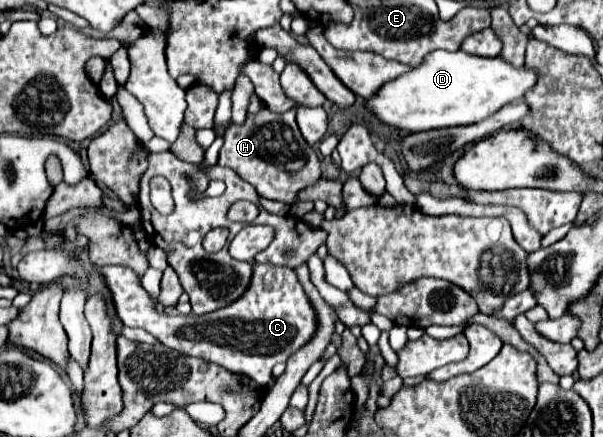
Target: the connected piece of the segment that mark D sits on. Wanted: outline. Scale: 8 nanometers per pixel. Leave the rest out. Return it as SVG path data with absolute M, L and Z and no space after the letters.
M436 51L430 53L424 61L424 65L412 69L404 77L398 77L396 81L390 81L376 93L376 97L368 99L368 109L386 125L406 131L430 131L430 129L446 129L446 127L460 127L460 125L474 125L496 111L500 111L504 105L510 105L514 101L524 99L526 91L530 91L538 81L536 69L528 69L526 65L514 67L502 57L478 57L464 51Z

